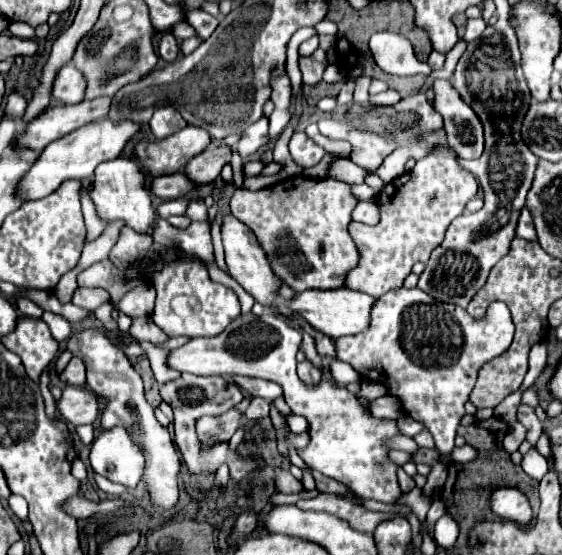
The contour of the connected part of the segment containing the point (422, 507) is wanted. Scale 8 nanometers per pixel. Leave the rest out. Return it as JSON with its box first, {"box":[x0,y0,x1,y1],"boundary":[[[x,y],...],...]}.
{"box":[395,486,431,525],"boundary":[[[415,486],[410,492],[403,494],[395,504],[405,503],[416,514],[421,525],[424,524],[427,512],[430,508],[431,498],[426,498],[422,494],[422,489]]]}

